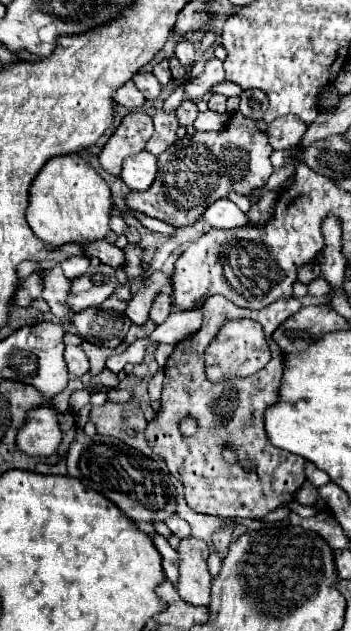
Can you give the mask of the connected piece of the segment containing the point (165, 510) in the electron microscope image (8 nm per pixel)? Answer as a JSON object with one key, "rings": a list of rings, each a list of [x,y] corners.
{"rings":[[[83,430],[77,432],[67,454],[69,476],[79,478],[87,488],[101,492],[135,522],[165,522],[165,518],[175,514],[175,486],[167,472],[153,470],[155,464],[159,462],[113,436],[87,436]]]}

